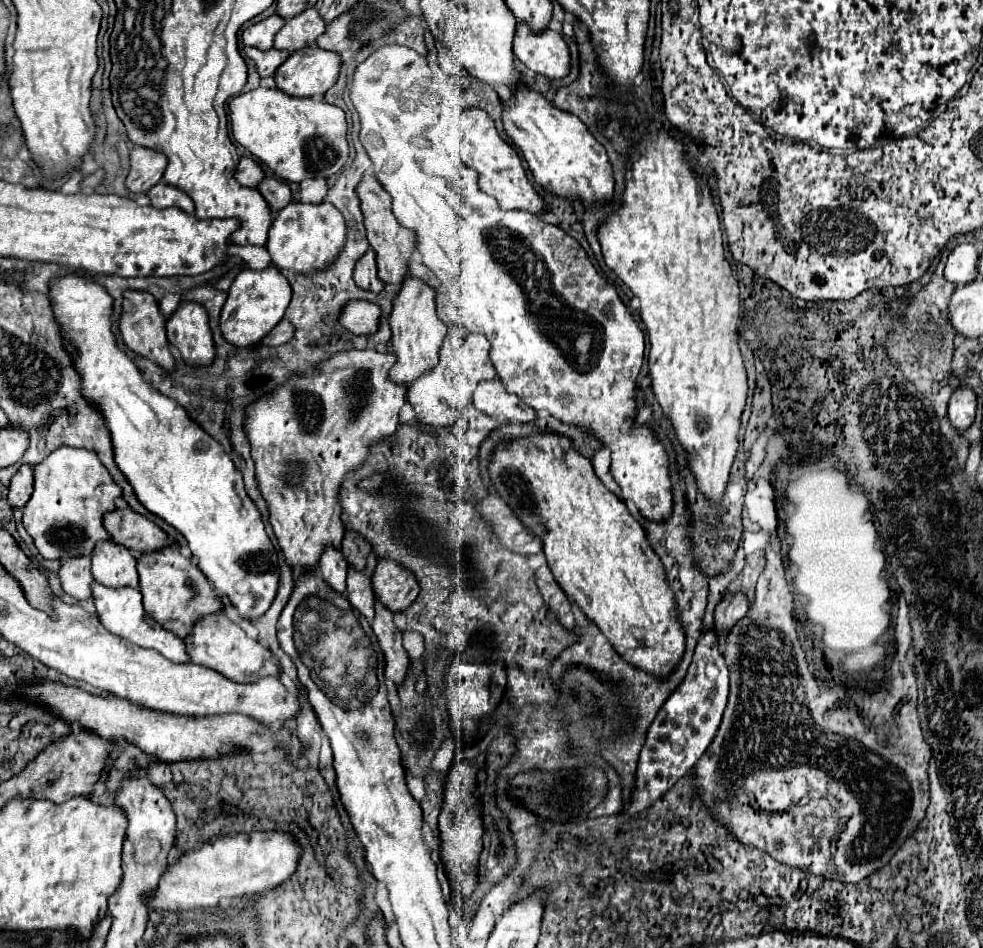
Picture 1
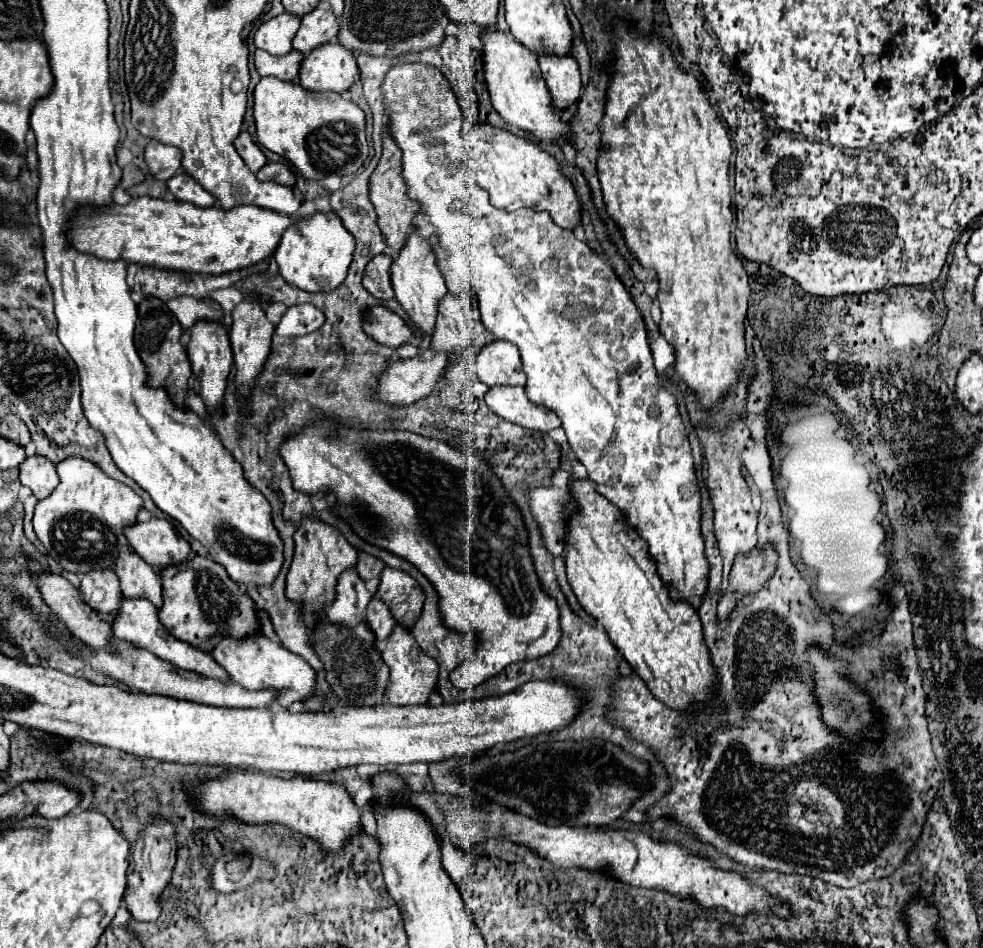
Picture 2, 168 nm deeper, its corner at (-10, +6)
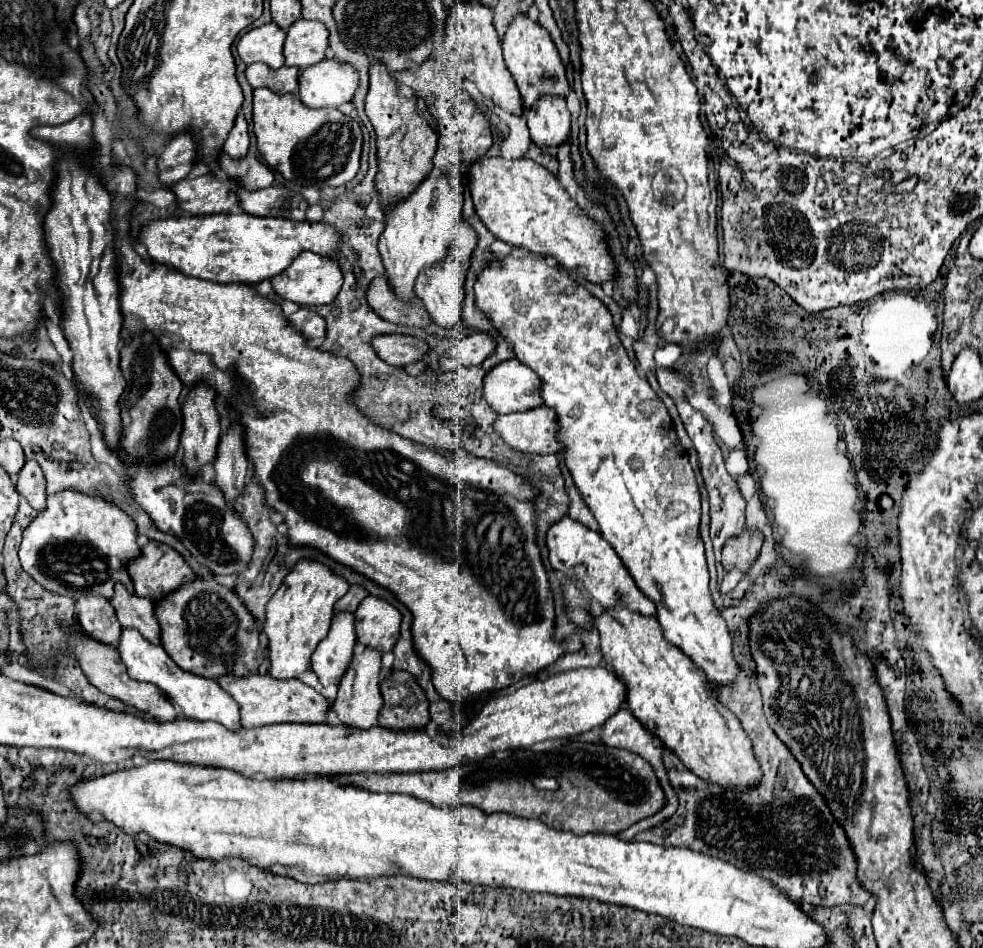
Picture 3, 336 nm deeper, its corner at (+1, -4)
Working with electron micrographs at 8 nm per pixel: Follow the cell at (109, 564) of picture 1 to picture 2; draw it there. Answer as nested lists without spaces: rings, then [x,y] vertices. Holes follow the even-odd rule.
[[[127,546],[119,548],[113,570],[121,582],[123,596],[127,596],[127,598],[149,598],[159,608],[159,604],[161,604],[159,574],[137,552],[133,552]]]

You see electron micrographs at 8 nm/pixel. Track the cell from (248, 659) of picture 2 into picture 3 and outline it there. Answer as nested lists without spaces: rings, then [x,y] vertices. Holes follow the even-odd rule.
[[[270,674],[262,676],[248,676],[248,678],[232,678],[224,676],[218,684],[240,704],[242,726],[256,728],[268,724],[282,724],[282,722],[298,722],[298,724],[326,724],[328,700],[316,692],[314,688],[306,686],[304,682],[292,680],[276,680]]]

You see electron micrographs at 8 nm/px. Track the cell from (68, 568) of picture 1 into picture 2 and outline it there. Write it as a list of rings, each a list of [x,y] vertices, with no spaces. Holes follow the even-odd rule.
[[[91,570],[83,574],[81,586],[79,586],[83,600],[99,612],[117,612],[121,602],[121,588],[119,580],[113,570]]]

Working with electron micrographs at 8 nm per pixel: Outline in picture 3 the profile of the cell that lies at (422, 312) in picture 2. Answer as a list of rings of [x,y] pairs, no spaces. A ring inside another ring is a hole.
[[[440,174],[438,178],[426,176],[412,194],[386,210],[386,228],[380,234],[378,248],[386,274],[390,276],[390,284],[400,298],[414,296],[414,280],[420,270],[440,262],[446,256],[450,240],[454,240],[456,224],[462,220],[464,186],[462,182],[450,184],[452,180],[454,176],[450,174]]]

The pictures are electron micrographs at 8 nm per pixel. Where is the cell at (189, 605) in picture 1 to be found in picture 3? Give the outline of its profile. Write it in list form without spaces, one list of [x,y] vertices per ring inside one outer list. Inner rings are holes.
[[[196,578],[180,590],[156,602],[154,614],[162,628],[162,646],[168,656],[186,672],[218,680],[226,674],[244,678],[256,674],[264,662],[260,630],[236,594],[214,582]]]

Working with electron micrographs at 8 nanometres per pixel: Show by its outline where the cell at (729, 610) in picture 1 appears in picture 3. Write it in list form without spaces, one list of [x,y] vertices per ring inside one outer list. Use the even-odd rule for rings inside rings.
[[[744,528],[738,536],[732,536],[724,542],[722,548],[722,564],[724,568],[738,566],[742,572],[748,570],[748,566],[756,560],[756,554],[760,552],[760,546],[764,542],[764,536],[760,530],[748,530]]]

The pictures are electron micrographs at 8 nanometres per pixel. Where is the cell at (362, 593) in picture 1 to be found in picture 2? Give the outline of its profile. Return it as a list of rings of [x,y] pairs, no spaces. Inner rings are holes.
[[[373,594],[371,602],[367,606],[367,622],[369,622],[369,628],[377,636],[377,642],[385,640],[391,634],[391,628],[395,626],[395,620],[393,620],[387,604],[379,598],[379,594]]]

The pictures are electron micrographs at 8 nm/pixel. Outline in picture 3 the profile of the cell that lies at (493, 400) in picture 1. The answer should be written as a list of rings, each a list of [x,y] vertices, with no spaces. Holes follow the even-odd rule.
[[[548,406],[526,410],[526,414],[498,416],[496,432],[514,450],[528,454],[562,454],[564,446],[556,440],[558,416]]]

